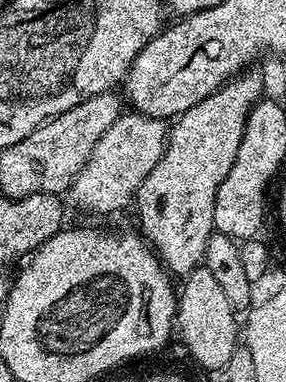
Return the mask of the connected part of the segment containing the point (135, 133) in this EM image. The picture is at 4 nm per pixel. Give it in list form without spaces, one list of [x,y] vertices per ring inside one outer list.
[[[124,112],[97,139],[97,147],[89,155],[85,167],[75,176],[69,190],[71,201],[87,213],[113,213],[132,204],[135,192],[145,183],[145,175],[157,167],[161,155],[167,146],[169,125],[166,120],[157,117],[146,117],[143,113]]]

